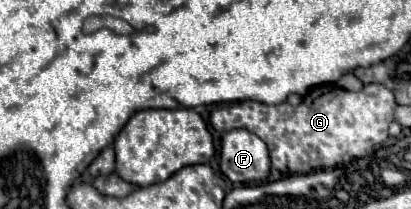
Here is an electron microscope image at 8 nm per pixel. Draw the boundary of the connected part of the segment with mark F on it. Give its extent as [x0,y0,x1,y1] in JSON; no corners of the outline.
[220,129,270,183]

